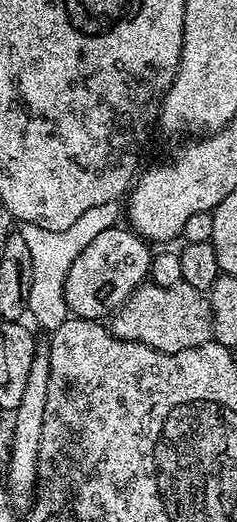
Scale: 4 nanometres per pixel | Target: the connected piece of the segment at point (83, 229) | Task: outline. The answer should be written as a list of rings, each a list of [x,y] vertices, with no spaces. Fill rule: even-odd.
[[[118,202],[98,204],[95,208],[88,208],[84,215],[74,221],[71,227],[57,231],[39,228],[36,225],[23,223],[18,232],[24,237],[24,244],[31,253],[32,285],[29,288],[27,311],[45,331],[55,330],[69,317],[67,302],[64,300],[64,280],[72,261],[96,238],[101,232],[117,225],[122,216],[122,208]]]

